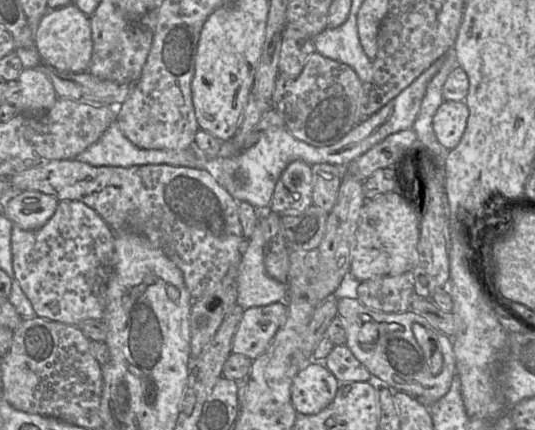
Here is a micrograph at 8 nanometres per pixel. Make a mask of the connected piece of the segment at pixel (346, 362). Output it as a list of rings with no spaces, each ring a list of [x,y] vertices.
[[[345,344],[334,345],[325,359],[316,360],[316,362],[323,363],[340,382],[369,381],[371,379],[368,369]]]

